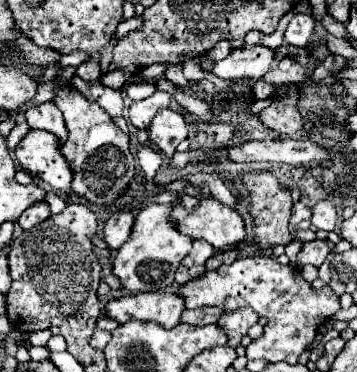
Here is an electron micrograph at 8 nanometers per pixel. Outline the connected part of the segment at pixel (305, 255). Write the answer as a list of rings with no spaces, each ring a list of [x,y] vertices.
[[[313,240],[313,242],[305,242],[299,250],[299,260],[301,266],[303,264],[313,264],[313,266],[321,266],[327,258],[327,254],[335,248],[335,244],[331,240]]]

